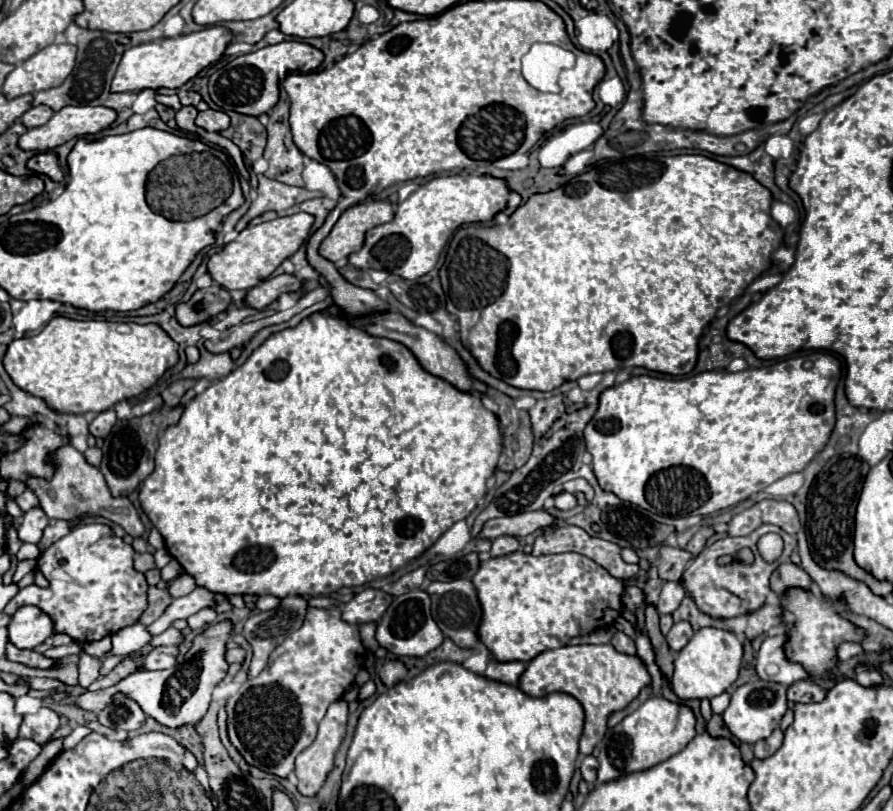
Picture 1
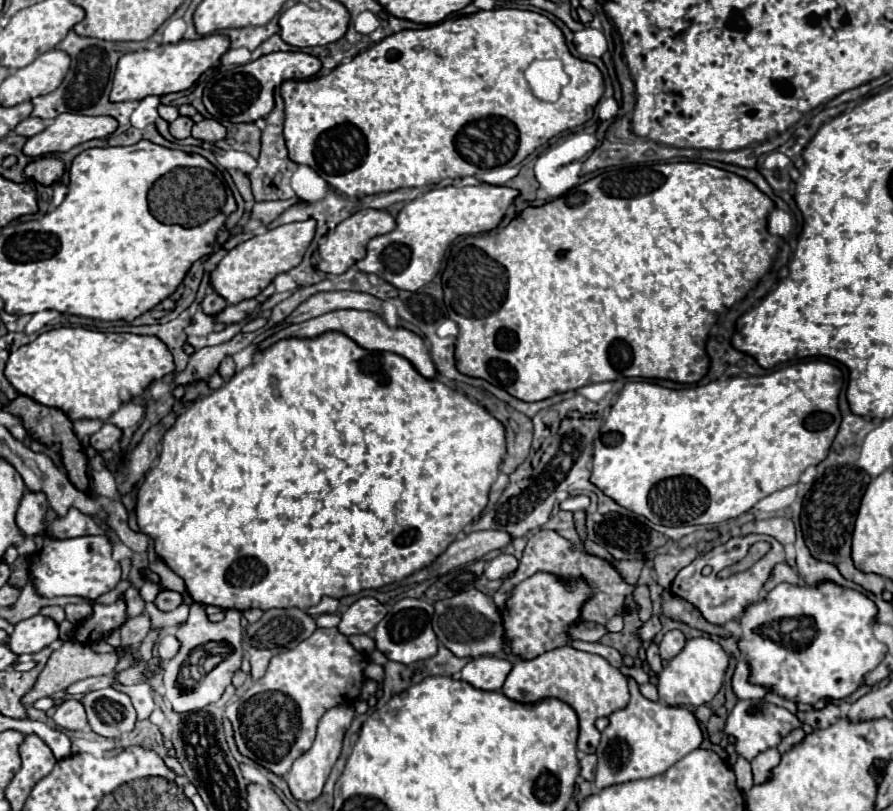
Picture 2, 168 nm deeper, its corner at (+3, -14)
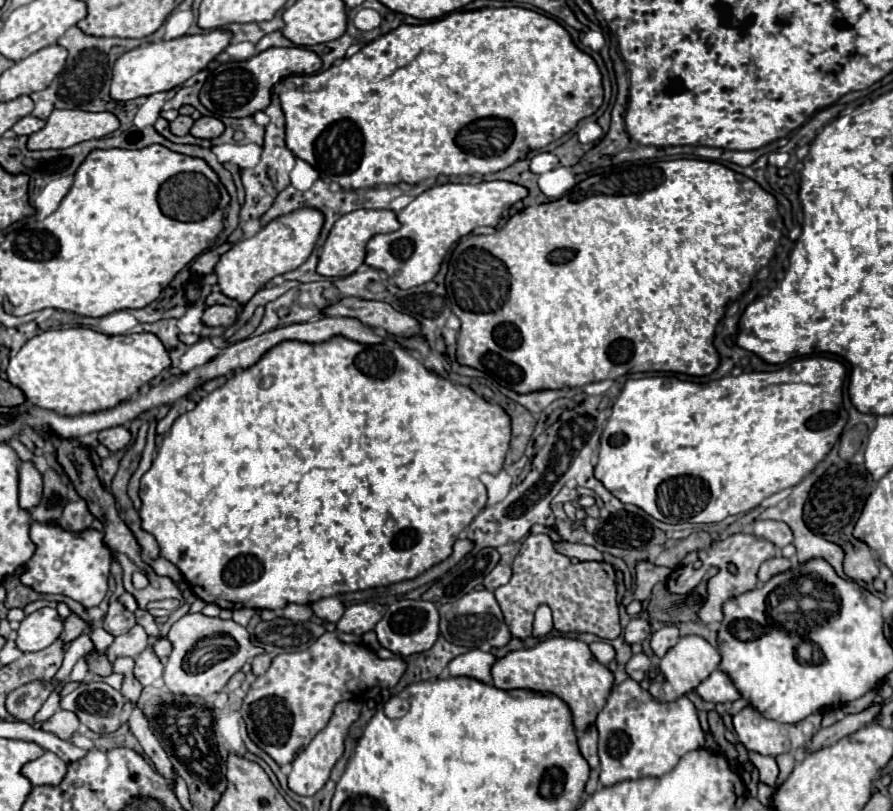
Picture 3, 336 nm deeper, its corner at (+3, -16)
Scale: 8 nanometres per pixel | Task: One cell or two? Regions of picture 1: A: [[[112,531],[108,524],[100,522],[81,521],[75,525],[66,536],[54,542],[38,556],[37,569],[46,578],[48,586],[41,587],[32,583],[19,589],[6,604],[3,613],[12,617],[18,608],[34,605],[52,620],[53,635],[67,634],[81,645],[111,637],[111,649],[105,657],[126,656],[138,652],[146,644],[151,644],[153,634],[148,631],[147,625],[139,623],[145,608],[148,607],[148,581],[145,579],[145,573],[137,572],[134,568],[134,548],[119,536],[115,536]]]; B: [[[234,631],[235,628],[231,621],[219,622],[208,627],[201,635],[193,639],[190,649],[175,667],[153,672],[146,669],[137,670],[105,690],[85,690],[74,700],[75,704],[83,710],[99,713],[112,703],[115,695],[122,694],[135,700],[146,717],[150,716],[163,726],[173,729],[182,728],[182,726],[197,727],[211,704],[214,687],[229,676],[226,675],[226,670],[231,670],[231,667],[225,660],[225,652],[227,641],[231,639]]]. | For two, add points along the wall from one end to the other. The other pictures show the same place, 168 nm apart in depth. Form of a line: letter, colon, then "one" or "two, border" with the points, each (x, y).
A: two, border (139, 623), (119, 629), (111, 637)
B: one

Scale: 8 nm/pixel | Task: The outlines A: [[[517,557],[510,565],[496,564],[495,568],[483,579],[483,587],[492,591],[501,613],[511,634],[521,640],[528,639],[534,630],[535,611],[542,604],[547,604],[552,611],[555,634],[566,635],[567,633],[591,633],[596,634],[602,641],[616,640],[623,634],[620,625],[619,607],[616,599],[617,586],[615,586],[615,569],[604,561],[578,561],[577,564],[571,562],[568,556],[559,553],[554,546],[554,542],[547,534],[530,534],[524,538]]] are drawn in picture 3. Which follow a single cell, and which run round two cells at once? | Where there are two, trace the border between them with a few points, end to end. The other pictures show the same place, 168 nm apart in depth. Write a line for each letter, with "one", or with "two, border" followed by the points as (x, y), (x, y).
A: two, border (510, 565), (512, 571), (510, 578), (503, 585), (499, 585), (492, 591)

